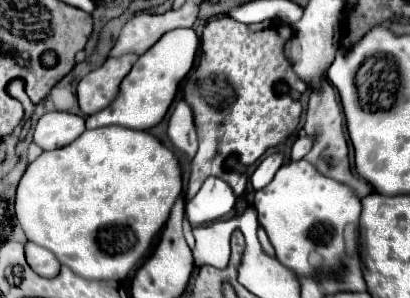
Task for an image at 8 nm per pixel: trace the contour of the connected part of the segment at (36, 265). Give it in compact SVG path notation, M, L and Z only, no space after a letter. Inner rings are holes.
M27 242L25 244L25 254L27 254L27 262L29 266L43 278L53 278L57 276L61 264L57 262L57 258L53 256L53 252L45 250L43 246L39 244L33 244L33 242Z

